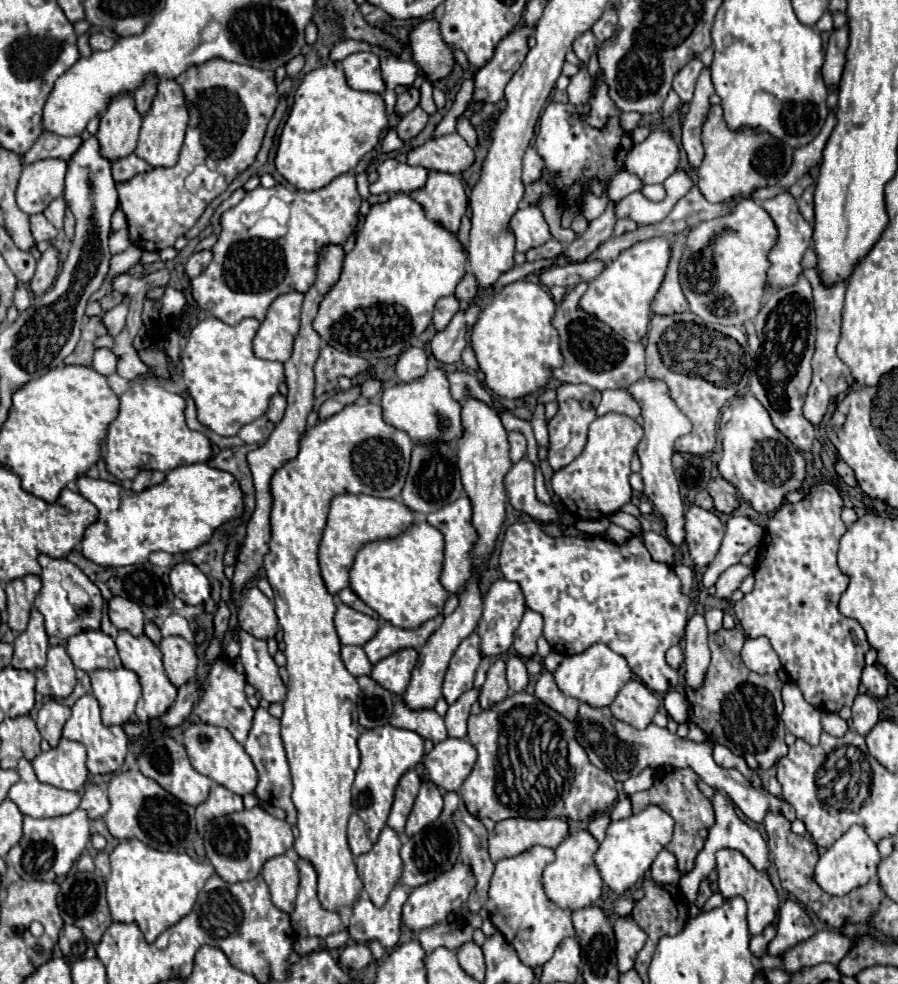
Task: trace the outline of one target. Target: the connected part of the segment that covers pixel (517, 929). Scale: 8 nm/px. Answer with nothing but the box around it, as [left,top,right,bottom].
[486,846,576,968]

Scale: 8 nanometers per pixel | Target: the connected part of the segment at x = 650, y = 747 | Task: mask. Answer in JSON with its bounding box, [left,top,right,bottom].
[576,704,796,822]

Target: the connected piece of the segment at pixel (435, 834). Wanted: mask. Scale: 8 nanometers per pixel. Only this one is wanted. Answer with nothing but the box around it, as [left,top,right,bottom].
[400,792,460,888]

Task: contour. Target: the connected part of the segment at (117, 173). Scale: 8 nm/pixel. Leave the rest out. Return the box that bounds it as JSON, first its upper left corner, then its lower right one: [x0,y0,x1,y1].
[112,154,152,182]

